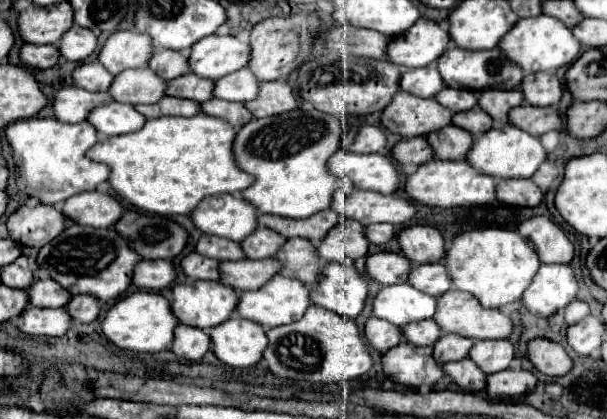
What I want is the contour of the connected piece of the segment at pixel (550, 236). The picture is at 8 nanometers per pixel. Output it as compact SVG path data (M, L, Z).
M531 217L519 225L519 235L531 241L539 261L543 263L571 263L573 245L565 233L547 217Z

